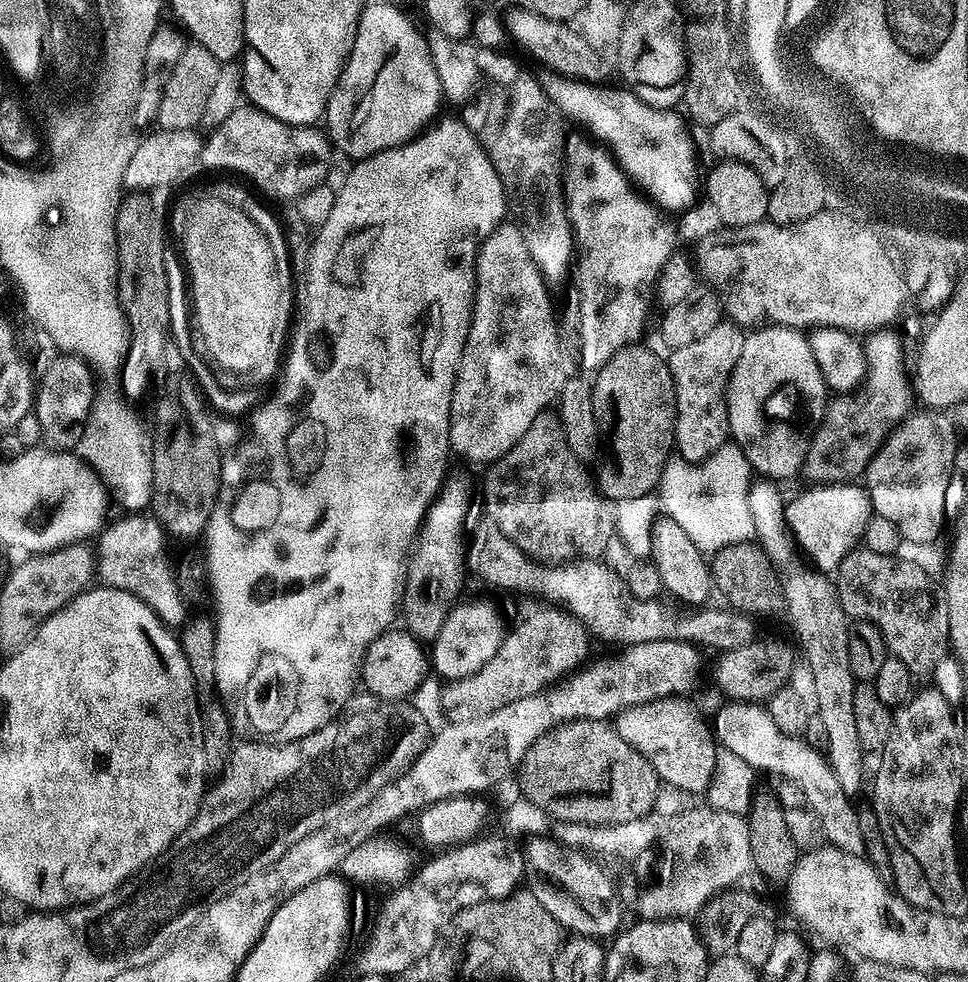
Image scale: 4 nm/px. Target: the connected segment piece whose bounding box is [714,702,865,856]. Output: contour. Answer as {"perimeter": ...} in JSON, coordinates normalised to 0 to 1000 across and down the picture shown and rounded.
{"perimeter":[[[752,715],[749,718],[749,721],[740,729],[740,737],[738,733],[738,749],[743,761],[762,768],[762,772],[768,772],[779,784],[787,782],[793,786],[803,786],[803,791],[824,796],[824,800],[829,800],[832,820],[838,823],[841,829],[845,829],[845,837],[849,837],[852,856],[858,863],[870,866],[874,870],[893,872],[890,845],[886,842],[885,820],[880,820],[881,812],[874,810],[870,804],[854,771],[848,766],[842,766],[830,752],[808,747],[808,743],[804,743],[804,739],[800,739],[800,731],[795,731],[792,720],[781,715]]]}

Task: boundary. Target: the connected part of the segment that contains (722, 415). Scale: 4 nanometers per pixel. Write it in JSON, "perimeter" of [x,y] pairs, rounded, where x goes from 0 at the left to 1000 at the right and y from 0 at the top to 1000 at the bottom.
{"perimeter":[[[745,328],[713,352],[693,355],[688,366],[698,398],[698,442],[696,456],[701,467],[722,473],[738,458],[753,451],[752,390],[767,360],[771,338],[763,330]]]}

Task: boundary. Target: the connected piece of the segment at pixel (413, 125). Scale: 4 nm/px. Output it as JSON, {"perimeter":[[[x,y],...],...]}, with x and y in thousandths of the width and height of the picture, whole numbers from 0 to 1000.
{"perimeter":[[[384,2],[377,3],[372,21],[370,22],[370,31],[366,39],[366,47],[360,56],[360,62],[355,64],[353,75],[347,85],[347,91],[343,93],[343,99],[339,102],[339,112],[337,115],[337,123],[339,122],[339,130],[337,129],[337,137],[345,148],[348,156],[356,155],[357,158],[364,159],[365,164],[376,163],[379,159],[385,159],[392,155],[398,155],[404,151],[410,151],[416,147],[429,143],[435,137],[451,121],[450,113],[457,107],[457,95],[455,92],[455,85],[452,84],[452,71],[446,62],[446,56],[442,50],[442,38],[434,29],[416,12],[413,8],[408,8],[405,4],[384,4]]]}

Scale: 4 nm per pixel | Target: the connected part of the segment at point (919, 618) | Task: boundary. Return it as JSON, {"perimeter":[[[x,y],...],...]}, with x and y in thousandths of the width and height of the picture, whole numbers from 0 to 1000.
{"perimeter":[[[885,556],[880,561],[874,564],[874,568],[870,568],[870,572],[865,576],[862,584],[862,594],[864,596],[864,604],[868,610],[870,621],[877,629],[884,633],[896,633],[904,637],[904,640],[913,648],[914,661],[920,667],[928,669],[932,674],[936,674],[936,682],[940,682],[943,689],[950,690],[950,688],[962,689],[966,680],[973,672],[980,667],[981,664],[981,625],[979,624],[979,614],[975,608],[972,596],[963,592],[963,587],[950,574],[945,574],[942,570],[933,570],[933,565],[923,564],[916,566],[915,564],[903,564],[903,560],[892,556]]]}

